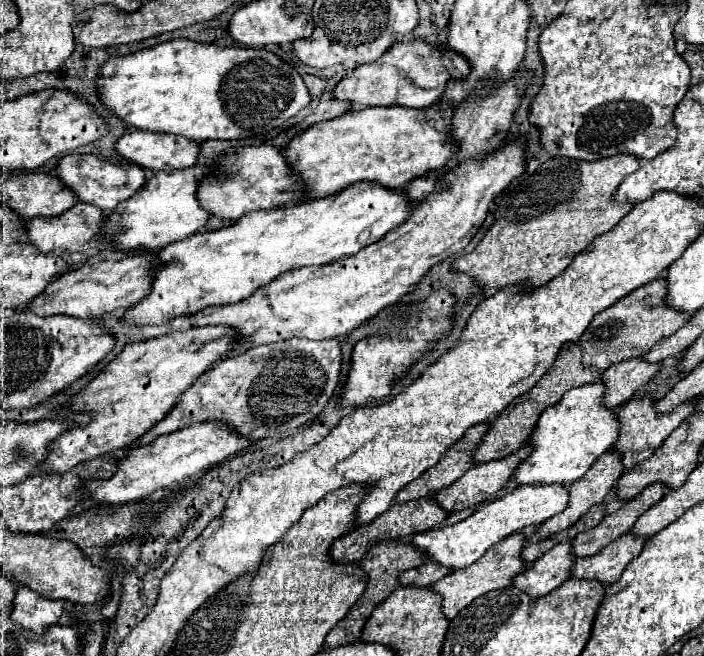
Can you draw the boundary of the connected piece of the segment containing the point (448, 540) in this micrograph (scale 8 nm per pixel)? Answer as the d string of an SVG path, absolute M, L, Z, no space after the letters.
M562 484L556 486L518 486L514 492L480 506L472 516L466 520L452 524L452 526L440 526L440 528L430 528L426 532L414 534L410 544L416 546L420 552L430 556L436 564L448 568L448 570L458 570L466 568L472 562L476 562L490 546L500 542L502 538L510 536L512 532L518 532L526 526L538 526L544 520L552 518L554 514L562 512L568 504L568 488Z

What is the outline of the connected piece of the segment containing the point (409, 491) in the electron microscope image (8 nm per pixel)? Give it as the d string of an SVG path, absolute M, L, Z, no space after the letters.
M488 422L472 426L472 430L464 434L464 442L460 442L460 446L452 446L452 450L448 450L448 454L444 454L444 458L436 462L436 466L432 466L432 470L426 470L424 474L420 474L420 478L416 478L412 484L404 486L400 494L396 494L396 504L406 504L410 500L440 492L442 488L456 482L472 466L472 452L486 430Z

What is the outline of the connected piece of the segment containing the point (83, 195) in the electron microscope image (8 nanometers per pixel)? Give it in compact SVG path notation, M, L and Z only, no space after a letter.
M68 154L68 156L64 156L58 160L56 174L62 180L62 184L68 186L76 194L76 198L80 202L98 206L100 210L106 210L106 212L112 212L118 202L128 200L146 182L146 174L140 166L134 166L130 162L118 162L118 166L116 166L108 158L96 156L96 154Z

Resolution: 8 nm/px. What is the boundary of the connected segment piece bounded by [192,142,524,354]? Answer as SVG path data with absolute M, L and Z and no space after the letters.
M508 142L484 162L464 160L456 170L444 174L444 192L430 194L426 200L418 202L412 208L410 218L378 242L364 246L354 256L324 266L280 274L242 302L202 310L192 318L192 324L224 324L238 328L242 338L240 346L234 346L236 354L252 346L274 344L290 338L326 340L346 336L392 302L398 302L398 298L402 298L428 272L428 268L464 250L482 226L488 214L488 204L522 172L524 148L520 142Z

